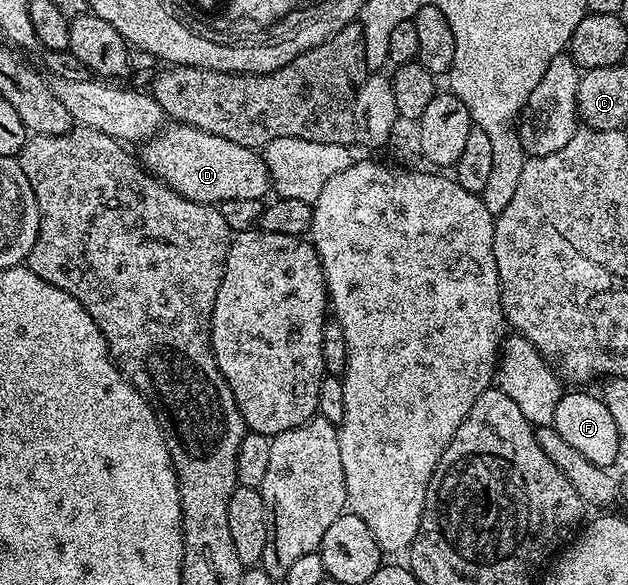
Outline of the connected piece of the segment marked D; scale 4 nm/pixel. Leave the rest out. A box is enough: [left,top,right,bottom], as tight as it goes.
[140,123,272,206]

